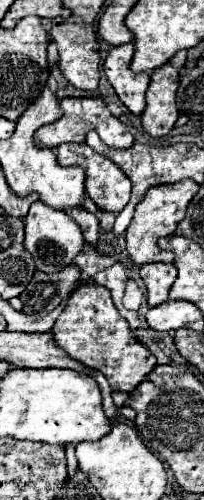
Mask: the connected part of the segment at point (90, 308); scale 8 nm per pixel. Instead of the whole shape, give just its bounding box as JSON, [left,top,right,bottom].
[51,283,157,391]

